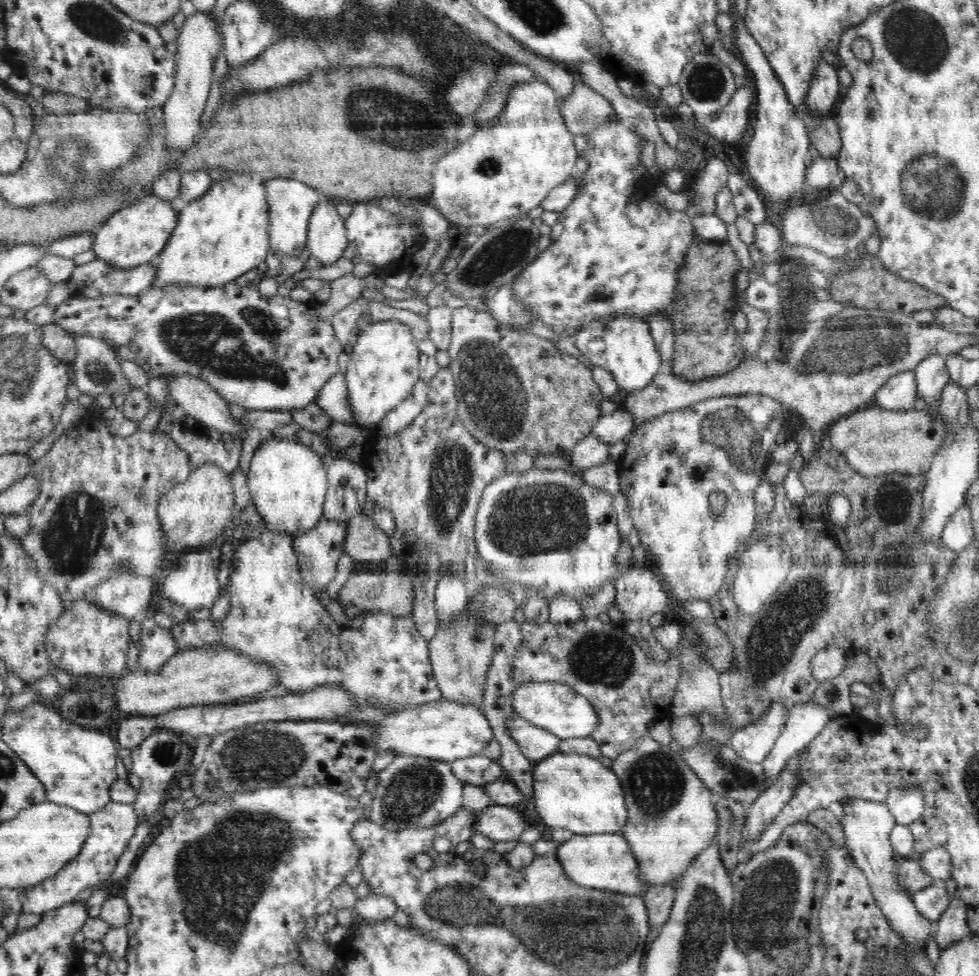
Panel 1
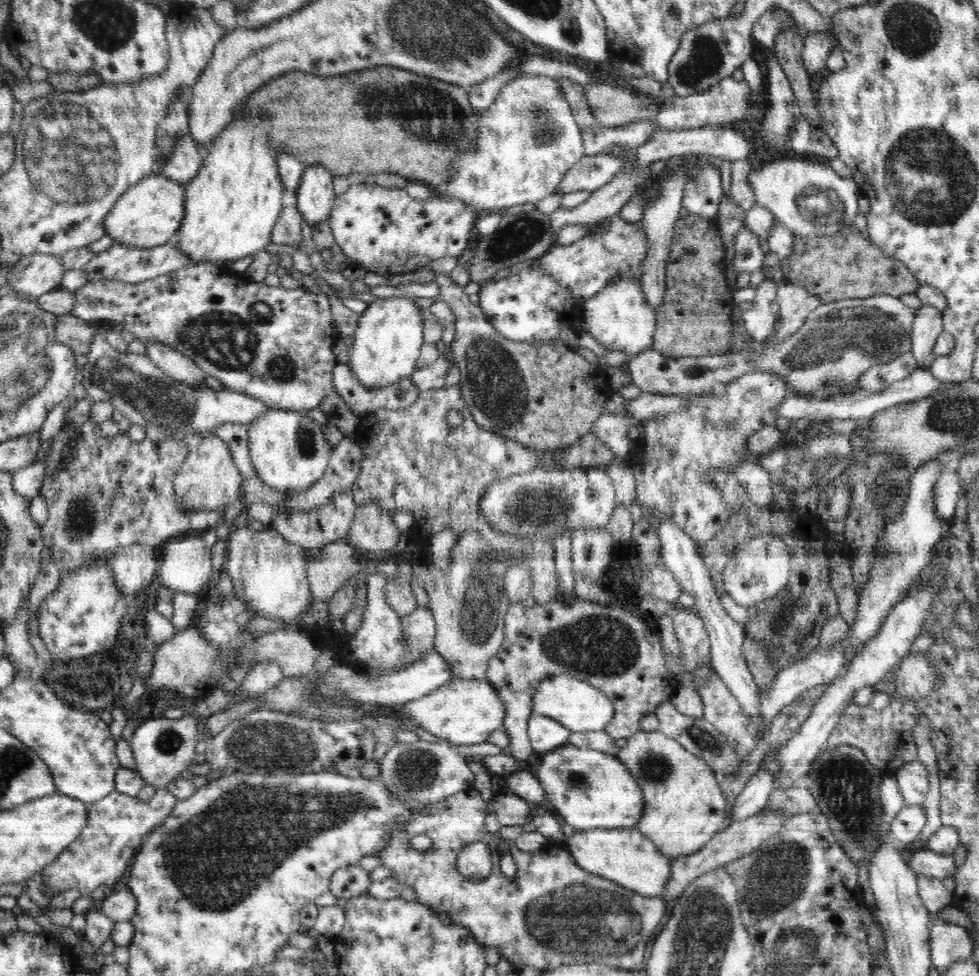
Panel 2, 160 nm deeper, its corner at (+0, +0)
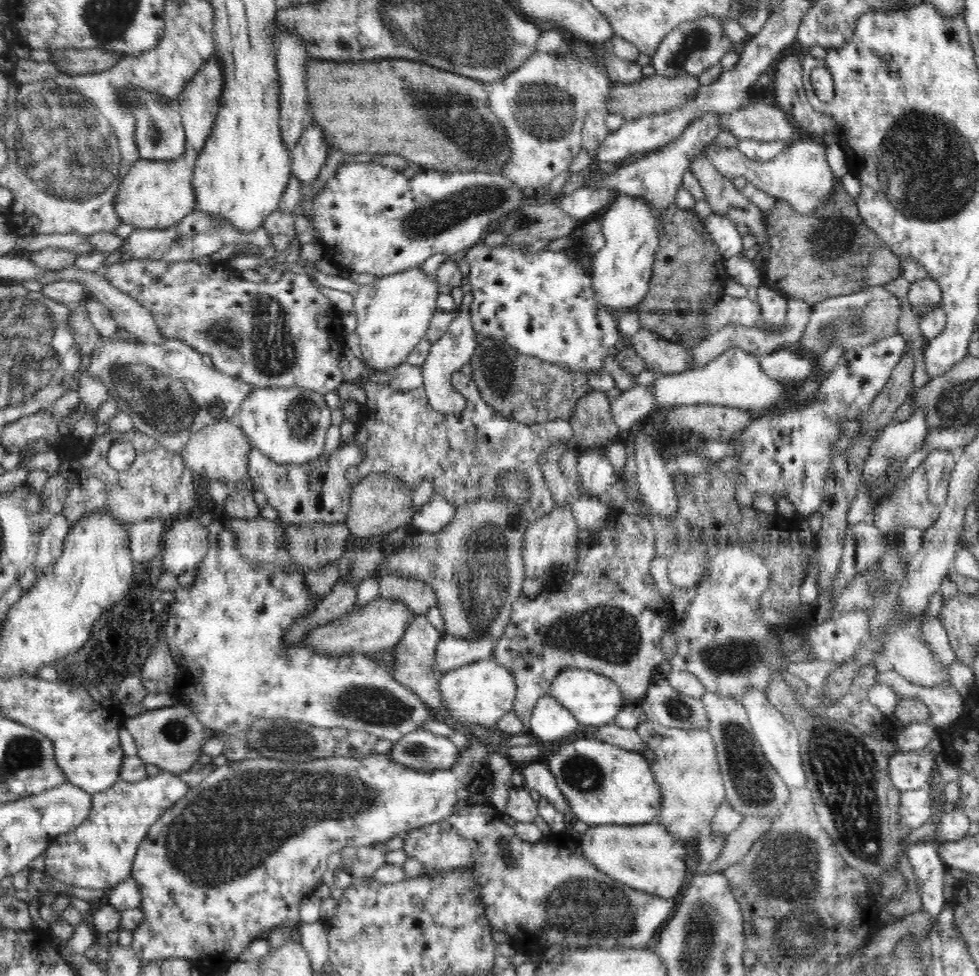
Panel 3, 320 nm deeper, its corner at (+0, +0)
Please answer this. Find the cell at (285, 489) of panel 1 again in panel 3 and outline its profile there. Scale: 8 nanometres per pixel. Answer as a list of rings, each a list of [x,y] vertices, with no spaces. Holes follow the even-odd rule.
[[[254,387],[242,401],[237,415],[251,448],[258,448],[276,463],[297,465],[323,454],[326,433],[331,426],[330,412],[324,395],[310,389]]]

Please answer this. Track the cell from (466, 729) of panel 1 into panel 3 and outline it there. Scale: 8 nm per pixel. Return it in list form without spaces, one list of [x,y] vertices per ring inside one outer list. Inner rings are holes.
[[[492,656],[486,660],[463,664],[444,673],[438,680],[438,689],[442,693],[444,707],[450,711],[454,723],[494,727],[496,721],[513,708],[516,681],[514,675]]]

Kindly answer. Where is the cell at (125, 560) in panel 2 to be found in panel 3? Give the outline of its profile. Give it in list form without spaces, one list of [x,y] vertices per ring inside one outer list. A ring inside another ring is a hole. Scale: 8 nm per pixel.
[[[147,518],[128,526],[130,551],[135,564],[148,562],[151,558],[162,554],[164,519]]]

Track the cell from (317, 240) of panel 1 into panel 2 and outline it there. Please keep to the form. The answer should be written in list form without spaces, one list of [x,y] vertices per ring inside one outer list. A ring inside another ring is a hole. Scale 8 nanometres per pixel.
[[[316,163],[308,165],[297,186],[297,207],[303,218],[312,226],[330,218],[334,202],[332,173]]]

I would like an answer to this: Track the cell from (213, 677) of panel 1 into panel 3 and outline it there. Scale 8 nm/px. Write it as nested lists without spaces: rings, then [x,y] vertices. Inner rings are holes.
[[[382,595],[370,602],[355,605],[346,614],[325,625],[317,626],[306,635],[308,647],[314,653],[322,653],[330,657],[337,657],[350,653],[373,653],[395,647],[402,638],[406,626],[410,624],[410,618],[414,618],[415,612],[404,605],[402,601],[387,598]]]

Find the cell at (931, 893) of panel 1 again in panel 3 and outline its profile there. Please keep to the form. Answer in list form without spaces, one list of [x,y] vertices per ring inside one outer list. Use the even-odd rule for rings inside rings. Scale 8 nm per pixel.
[[[916,842],[906,851],[919,886],[922,910],[930,915],[933,924],[937,922],[942,906],[949,900],[943,875],[944,865],[938,854],[938,845],[930,842]]]

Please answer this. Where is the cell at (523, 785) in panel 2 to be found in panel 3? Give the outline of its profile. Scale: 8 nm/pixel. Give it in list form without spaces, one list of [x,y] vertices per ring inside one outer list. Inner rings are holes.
[[[530,762],[522,770],[524,776],[523,787],[531,790],[534,789],[549,804],[552,804],[560,813],[570,817],[571,807],[566,801],[564,794],[561,794],[555,777],[550,772],[547,763]]]

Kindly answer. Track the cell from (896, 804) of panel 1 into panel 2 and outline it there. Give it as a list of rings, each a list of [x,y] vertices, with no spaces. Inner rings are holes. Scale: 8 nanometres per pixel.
[[[918,758],[904,763],[896,772],[899,788],[906,800],[906,806],[922,806],[930,788],[928,770]]]

